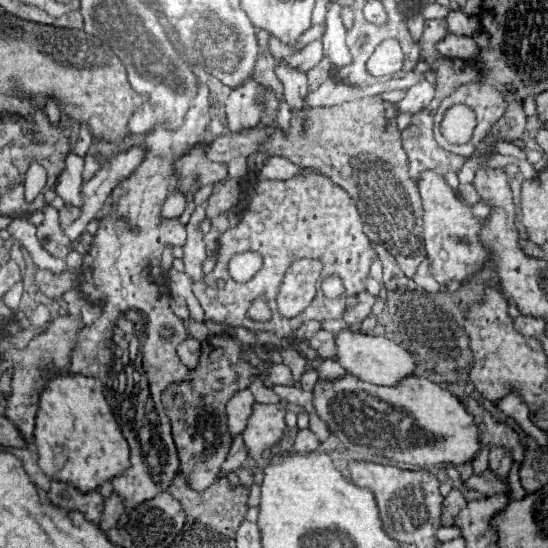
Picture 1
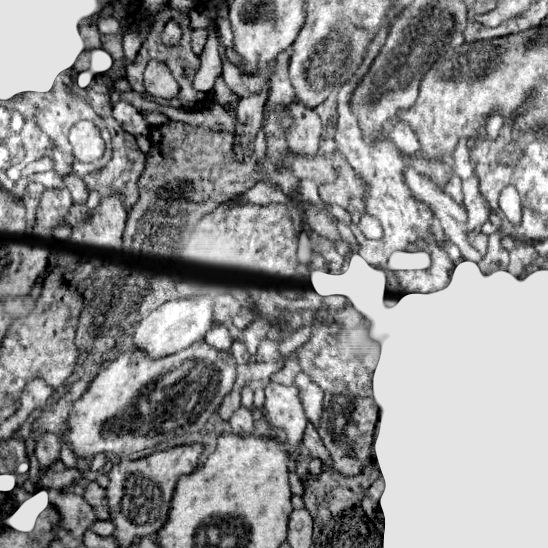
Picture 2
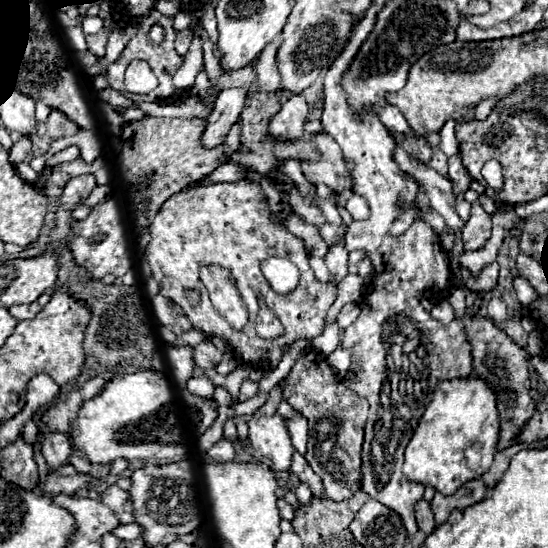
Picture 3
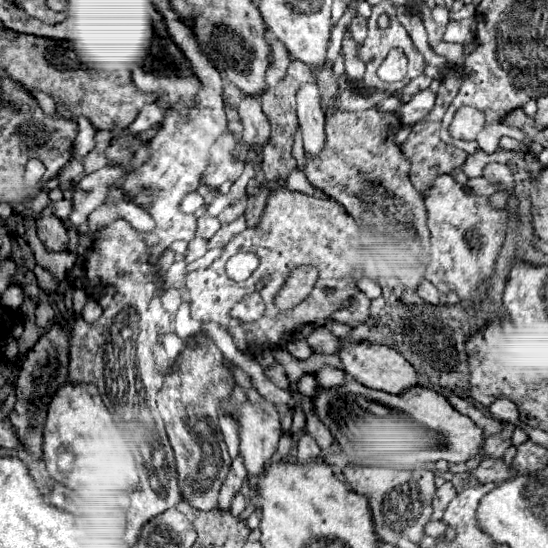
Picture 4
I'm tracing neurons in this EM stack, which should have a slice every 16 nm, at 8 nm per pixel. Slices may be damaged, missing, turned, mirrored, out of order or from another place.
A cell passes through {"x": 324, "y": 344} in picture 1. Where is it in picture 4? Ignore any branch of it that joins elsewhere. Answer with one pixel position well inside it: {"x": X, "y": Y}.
{"x": 322, "y": 341}

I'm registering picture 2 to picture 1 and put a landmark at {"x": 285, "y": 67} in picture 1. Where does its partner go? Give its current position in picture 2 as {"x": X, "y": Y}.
{"x": 260, "y": 89}

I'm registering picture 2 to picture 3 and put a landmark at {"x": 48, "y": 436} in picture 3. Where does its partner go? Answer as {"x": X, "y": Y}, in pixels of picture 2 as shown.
{"x": 40, "y": 435}

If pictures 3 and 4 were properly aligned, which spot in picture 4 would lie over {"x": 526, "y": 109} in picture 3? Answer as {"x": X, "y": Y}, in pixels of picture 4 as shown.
{"x": 6, "y": 107}

